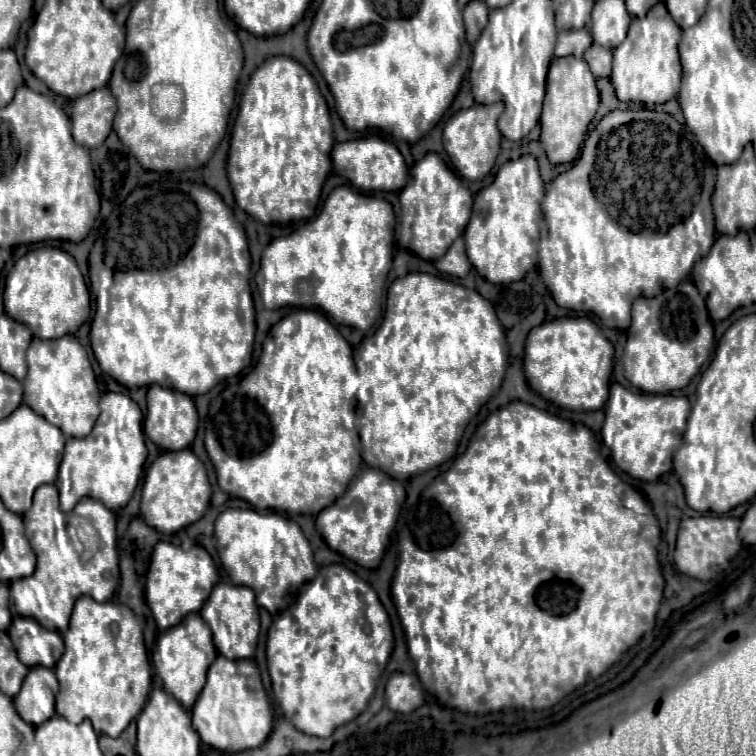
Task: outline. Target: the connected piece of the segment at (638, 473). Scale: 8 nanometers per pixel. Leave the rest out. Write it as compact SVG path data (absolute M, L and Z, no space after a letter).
M614 382L610 386L608 404L606 404L606 420L602 426L602 442L610 448L614 464L628 472L632 478L654 482L662 474L672 470L672 456L678 450L682 438L678 438L684 428L686 428L686 418L688 418L690 406L688 400L682 396L672 396L672 394L634 394L628 388Z

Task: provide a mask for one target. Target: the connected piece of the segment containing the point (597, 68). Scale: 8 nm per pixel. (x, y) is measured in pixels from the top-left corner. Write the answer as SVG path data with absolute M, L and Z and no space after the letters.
M592 44L586 52L584 52L584 60L588 62L592 74L596 78L602 76L610 76L610 68L612 68L612 50L608 48L600 48L600 44Z

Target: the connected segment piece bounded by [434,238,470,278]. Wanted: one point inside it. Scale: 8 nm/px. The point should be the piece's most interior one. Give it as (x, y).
(455, 262)

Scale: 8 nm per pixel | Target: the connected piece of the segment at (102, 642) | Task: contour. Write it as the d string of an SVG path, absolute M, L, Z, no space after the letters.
M80 596L72 610L70 628L64 634L64 646L64 654L54 668L59 683L55 698L56 714L72 724L80 724L84 718L88 718L98 734L108 734L112 738L120 736L142 712L152 685L150 660L144 646L142 628L134 612L124 604L96 602L90 596Z

